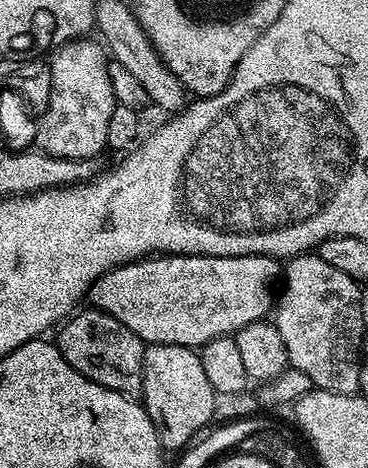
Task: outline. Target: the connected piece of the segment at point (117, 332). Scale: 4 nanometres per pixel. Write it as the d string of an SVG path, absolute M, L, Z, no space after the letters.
M90 311L72 315L58 329L60 354L73 370L85 374L93 382L123 396L138 397L143 391L143 339L108 312Z

